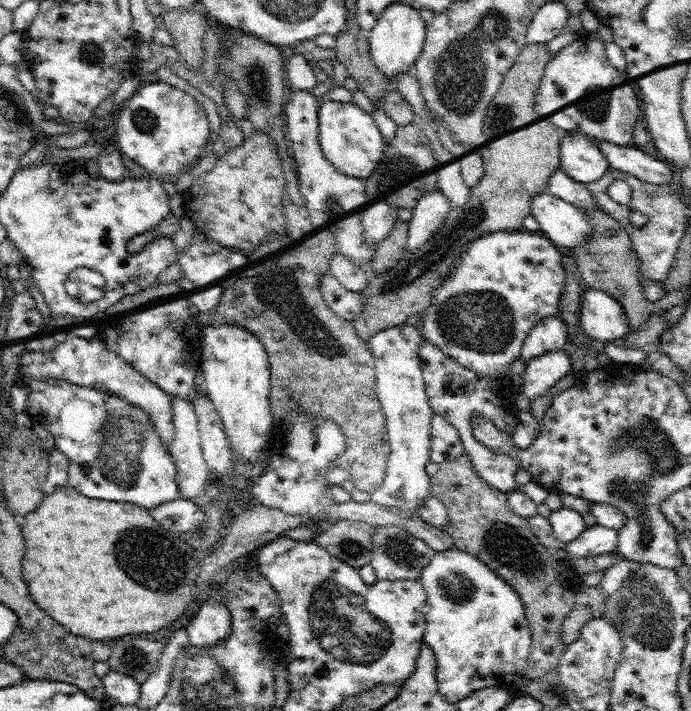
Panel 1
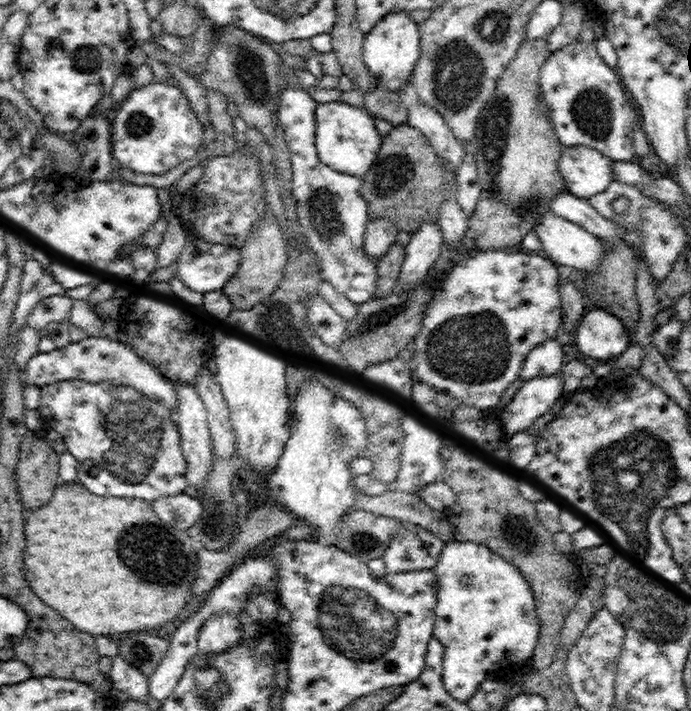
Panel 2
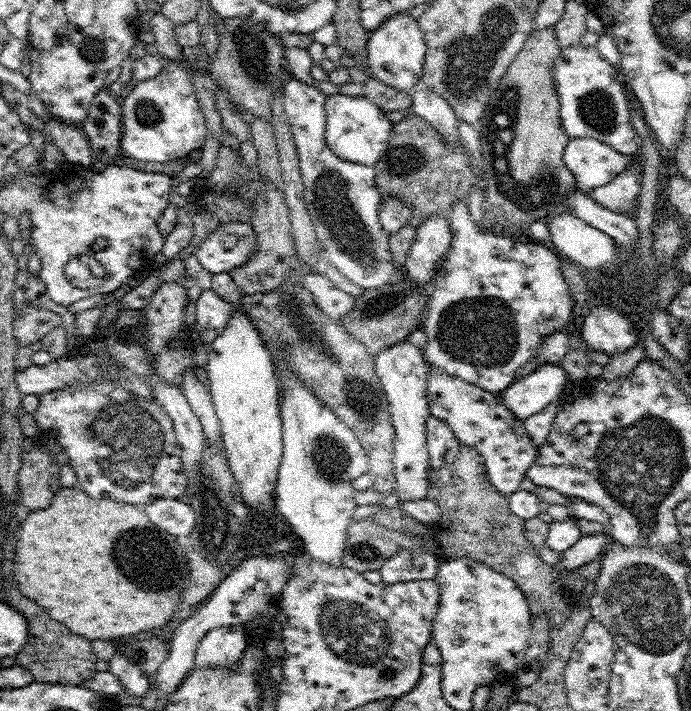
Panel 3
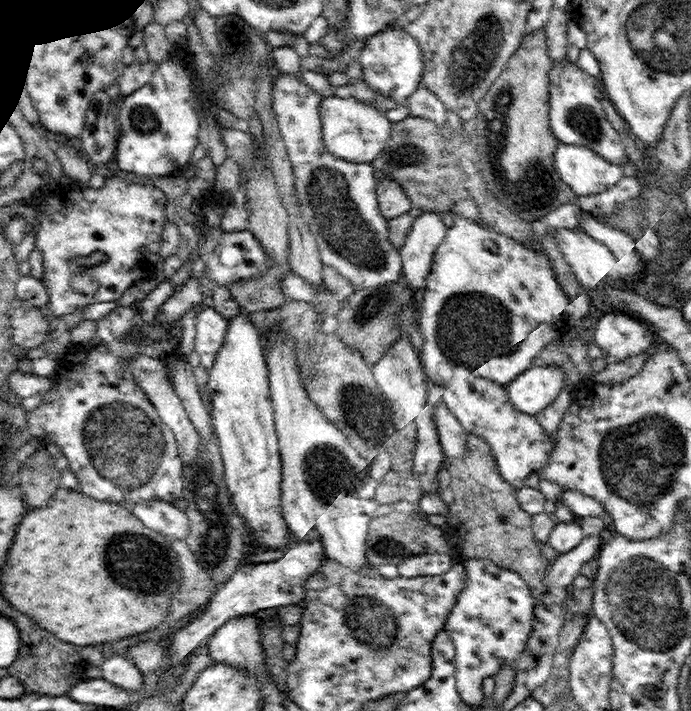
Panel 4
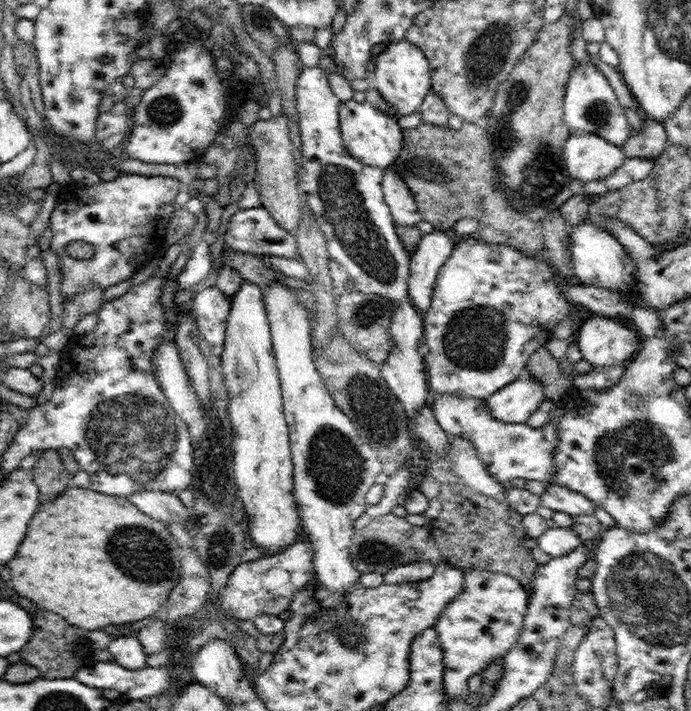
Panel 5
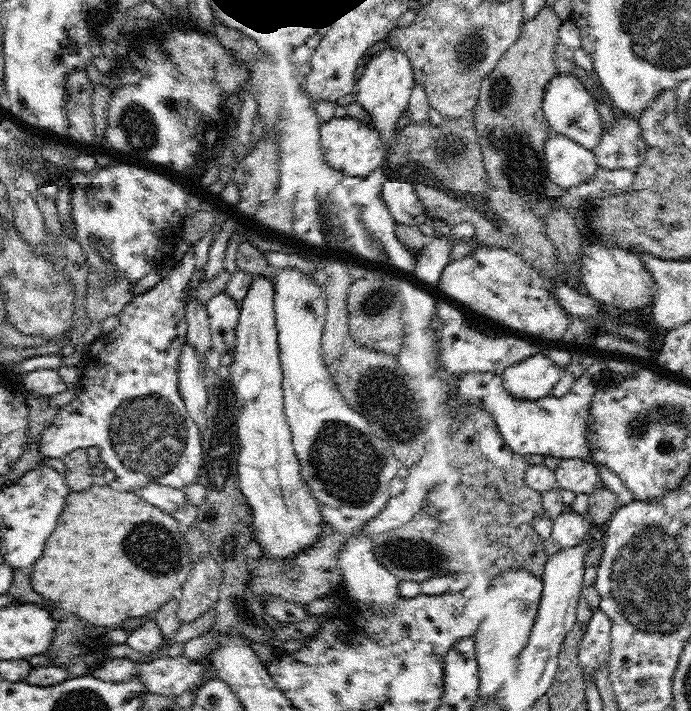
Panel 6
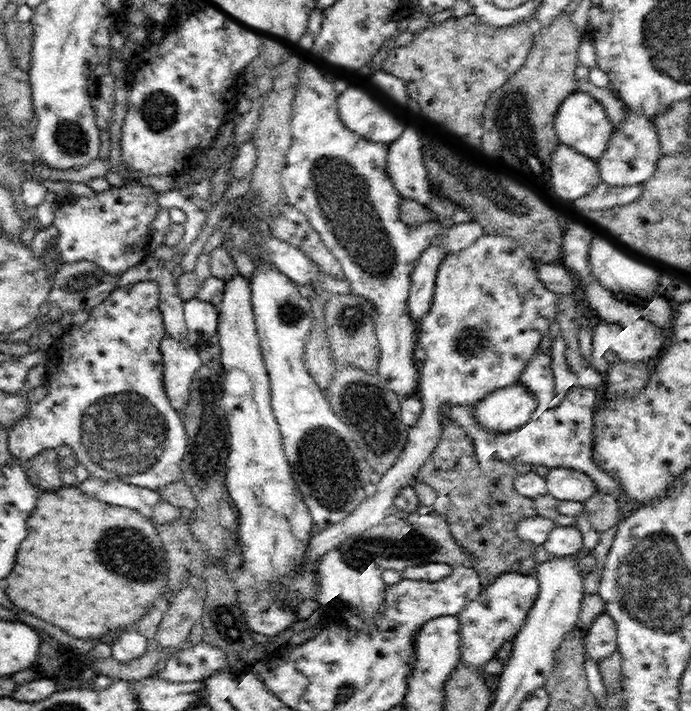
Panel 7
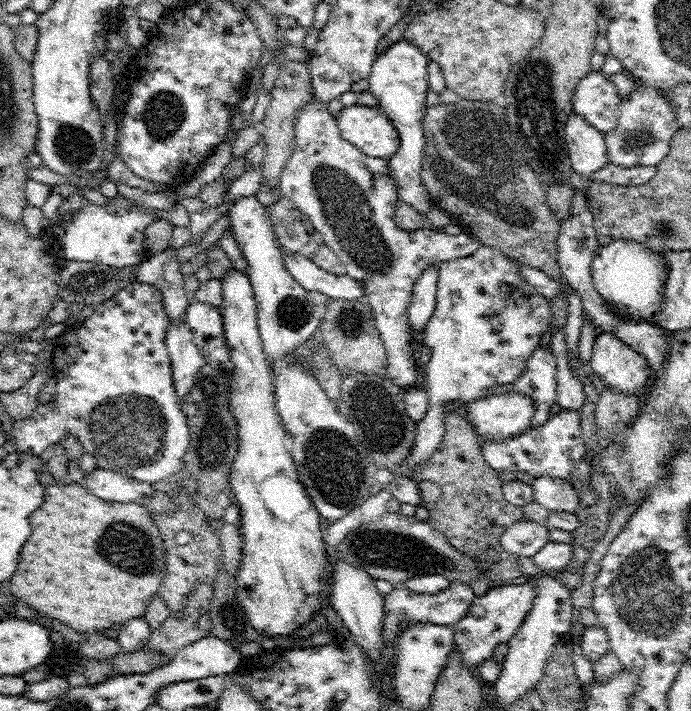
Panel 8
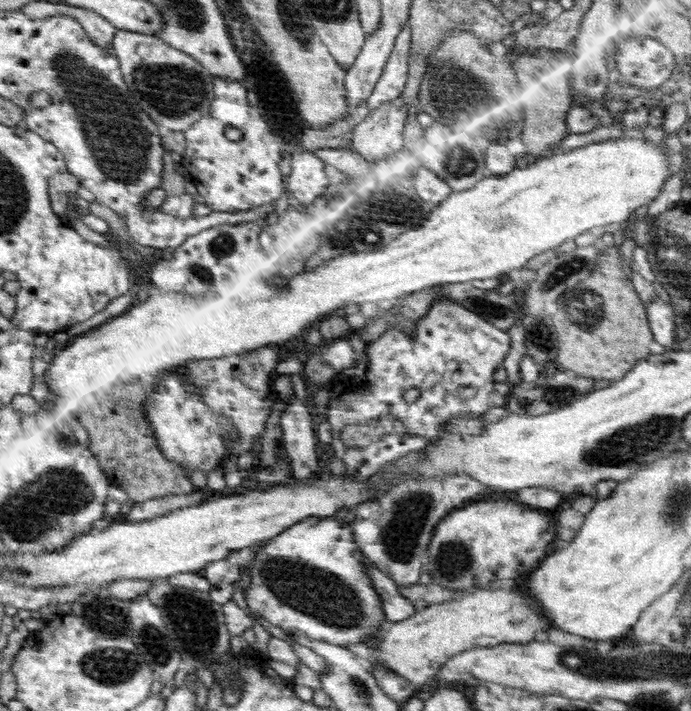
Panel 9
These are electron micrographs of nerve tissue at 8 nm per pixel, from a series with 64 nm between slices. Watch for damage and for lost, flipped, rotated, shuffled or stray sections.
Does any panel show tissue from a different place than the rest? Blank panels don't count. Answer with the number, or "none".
9

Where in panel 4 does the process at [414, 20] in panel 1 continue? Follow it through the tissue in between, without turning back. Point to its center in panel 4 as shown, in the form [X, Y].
[393, 64]

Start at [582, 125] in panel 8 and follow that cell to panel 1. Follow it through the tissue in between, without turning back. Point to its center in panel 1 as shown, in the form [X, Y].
[581, 159]

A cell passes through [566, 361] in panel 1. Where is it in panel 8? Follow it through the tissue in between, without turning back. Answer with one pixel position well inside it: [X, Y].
[501, 416]

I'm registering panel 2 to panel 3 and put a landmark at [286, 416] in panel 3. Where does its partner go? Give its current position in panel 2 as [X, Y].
[296, 398]

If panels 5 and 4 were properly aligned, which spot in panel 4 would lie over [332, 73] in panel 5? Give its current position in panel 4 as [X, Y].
[312, 73]

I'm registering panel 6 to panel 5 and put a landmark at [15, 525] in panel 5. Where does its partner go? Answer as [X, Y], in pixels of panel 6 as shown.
[40, 524]

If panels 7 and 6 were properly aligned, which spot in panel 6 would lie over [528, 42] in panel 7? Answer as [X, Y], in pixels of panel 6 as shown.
[519, 25]

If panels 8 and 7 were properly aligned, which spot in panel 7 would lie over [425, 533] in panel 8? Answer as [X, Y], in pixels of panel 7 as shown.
[433, 524]

